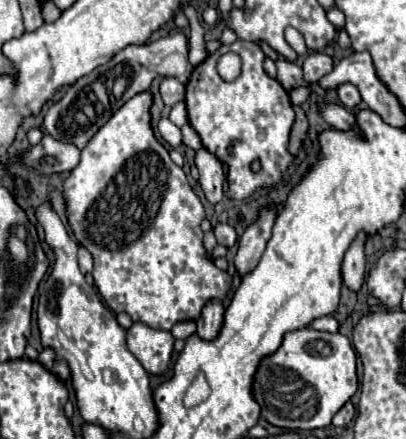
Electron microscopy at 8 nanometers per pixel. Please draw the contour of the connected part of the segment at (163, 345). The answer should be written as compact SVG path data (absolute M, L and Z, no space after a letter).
M133 324L127 330L127 348L151 374L163 374L169 368L175 338L167 330L149 328L147 324Z

